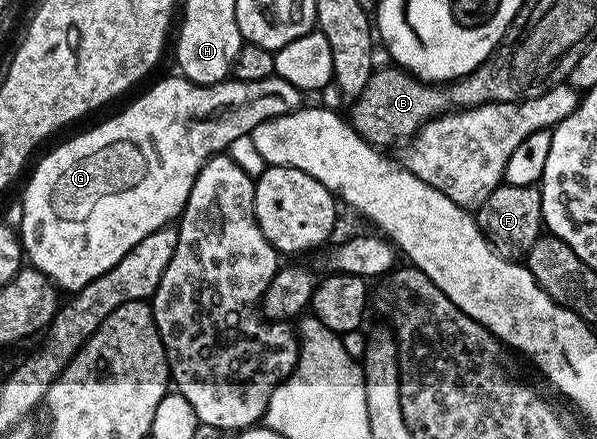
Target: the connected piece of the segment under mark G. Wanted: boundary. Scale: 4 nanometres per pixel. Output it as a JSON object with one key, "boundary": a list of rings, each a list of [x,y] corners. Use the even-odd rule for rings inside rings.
{"boundary":[[[175,77],[176,79],[164,79],[161,83],[156,83],[145,95],[140,95],[125,111],[117,113],[113,119],[108,119],[105,123],[100,123],[97,127],[92,127],[89,131],[84,131],[81,135],[76,135],[73,139],[68,139],[65,143],[60,143],[36,168],[32,171],[32,176],[28,179],[28,184],[24,187],[22,202],[22,221],[18,226],[18,234],[22,244],[23,254],[27,262],[36,270],[43,273],[46,278],[51,279],[61,292],[75,293],[82,290],[87,283],[94,281],[94,277],[105,275],[142,237],[154,233],[158,229],[169,226],[173,221],[179,220],[180,214],[184,212],[186,201],[190,197],[190,189],[194,189],[194,181],[206,165],[206,161],[214,155],[227,152],[228,146],[238,137],[249,134],[262,121],[282,117],[291,111],[297,111],[302,106],[302,93],[294,85],[290,85],[285,79],[263,79],[262,81],[225,81],[223,83],[192,83],[189,79]]]}

